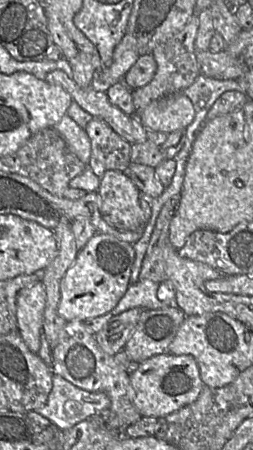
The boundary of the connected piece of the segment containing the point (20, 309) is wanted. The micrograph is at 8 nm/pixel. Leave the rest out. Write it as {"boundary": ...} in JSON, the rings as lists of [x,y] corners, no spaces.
{"boundary":[[[41,281],[19,291],[16,300],[17,331],[27,347],[37,354],[40,348],[46,292]]]}

